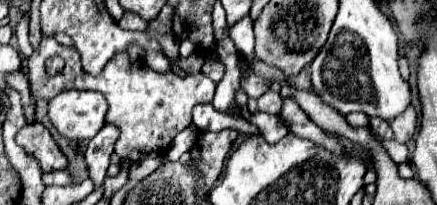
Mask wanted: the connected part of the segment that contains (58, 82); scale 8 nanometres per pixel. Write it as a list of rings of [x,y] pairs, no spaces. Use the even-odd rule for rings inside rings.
[[[41,38],[39,46],[27,60],[31,92],[35,98],[49,102],[63,90],[77,88],[77,90],[95,90],[101,92],[109,102],[107,122],[115,124],[121,132],[115,154],[129,162],[141,162],[149,156],[163,156],[171,144],[171,140],[191,124],[191,110],[195,104],[205,104],[213,100],[217,82],[209,80],[205,74],[193,74],[187,78],[179,78],[173,72],[155,72],[149,68],[145,60],[131,60],[127,52],[115,54],[103,68],[99,76],[85,74],[79,54],[75,48],[65,48],[57,44],[55,38]],[[51,56],[61,56],[65,60],[65,68],[55,78],[47,78],[45,74],[45,60]]]

